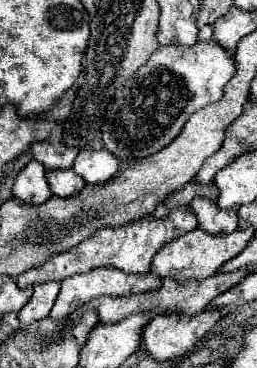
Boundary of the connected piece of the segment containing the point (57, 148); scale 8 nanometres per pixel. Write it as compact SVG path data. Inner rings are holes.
M35 143L31 147L33 159L43 163L45 171L53 171L53 169L71 169L73 159L77 157L77 149L75 147L65 147L63 143Z

